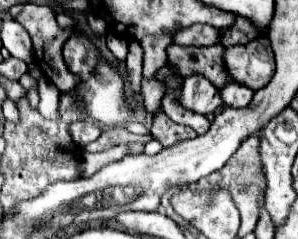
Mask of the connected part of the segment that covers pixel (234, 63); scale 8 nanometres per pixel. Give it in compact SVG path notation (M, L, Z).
M259 36L257 40L243 46L229 46L223 54L223 64L233 82L245 84L251 90L263 88L269 76L269 56L271 56L271 74L275 70L273 50L267 36Z

